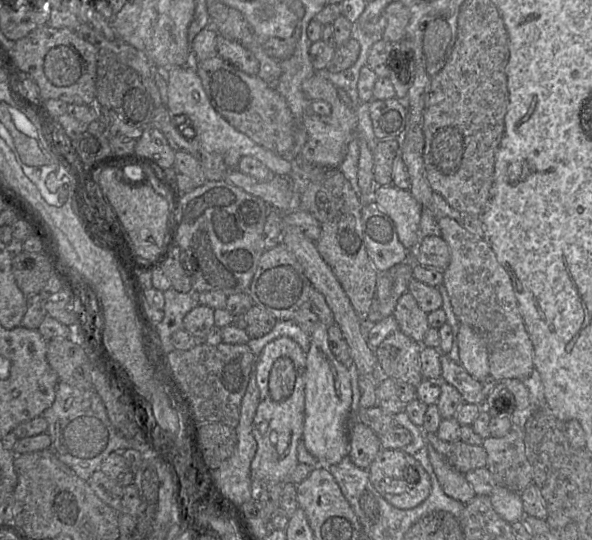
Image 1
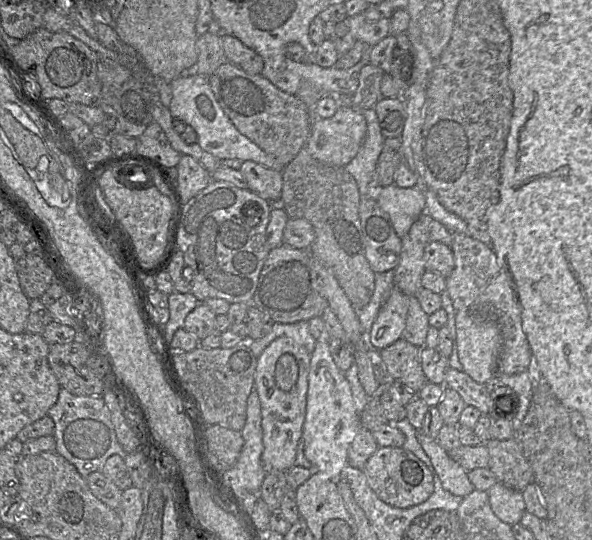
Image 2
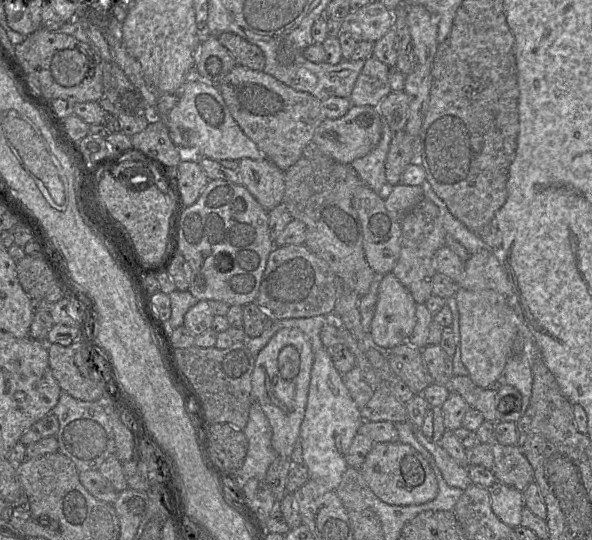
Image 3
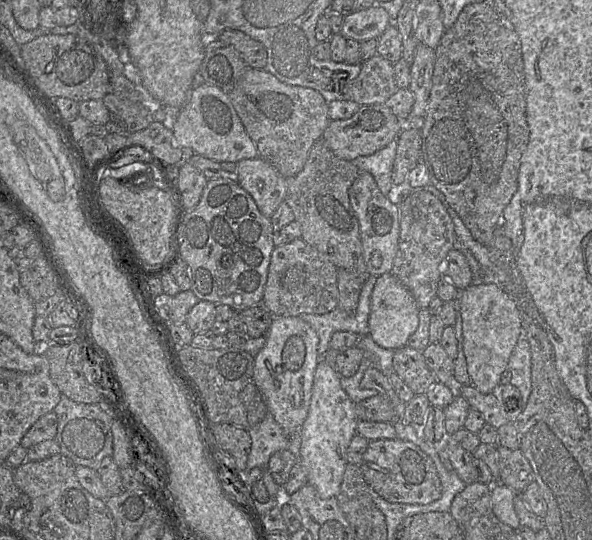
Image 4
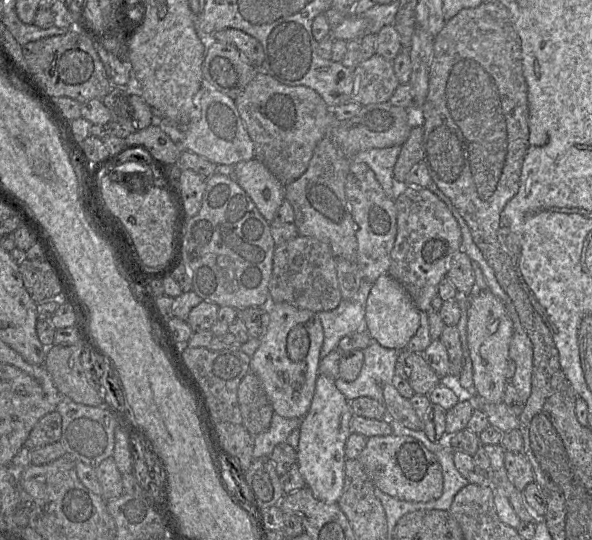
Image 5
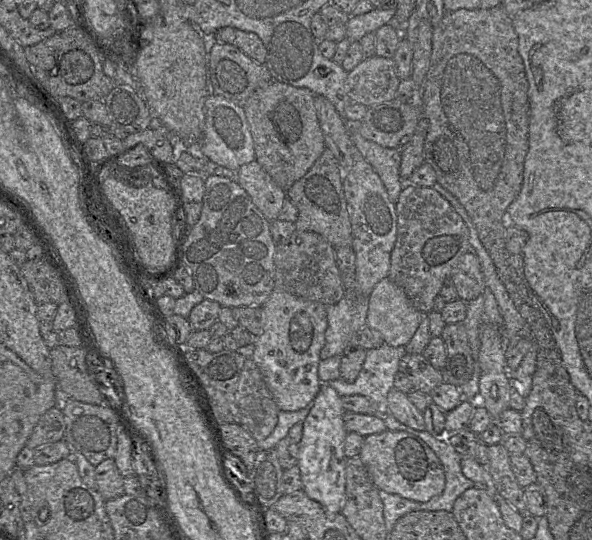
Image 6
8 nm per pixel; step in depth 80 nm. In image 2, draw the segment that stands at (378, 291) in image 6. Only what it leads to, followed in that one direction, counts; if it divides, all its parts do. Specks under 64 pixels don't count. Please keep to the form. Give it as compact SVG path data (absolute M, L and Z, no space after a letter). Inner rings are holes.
M397 287L391 291L370 330L370 344L383 349L402 337L406 325L409 296Z

